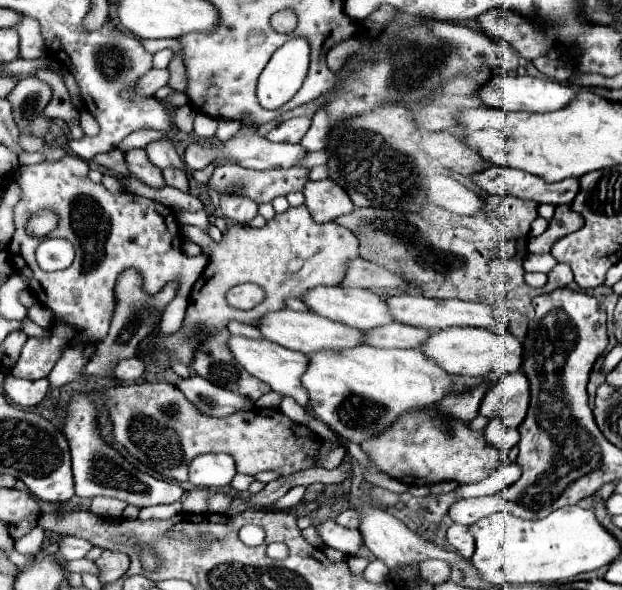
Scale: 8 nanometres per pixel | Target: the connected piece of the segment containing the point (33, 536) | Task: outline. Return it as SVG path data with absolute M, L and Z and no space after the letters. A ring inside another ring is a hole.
M36 526L32 532L28 532L24 538L16 540L16 550L20 554L38 554L42 552L42 542L44 542L44 530Z

